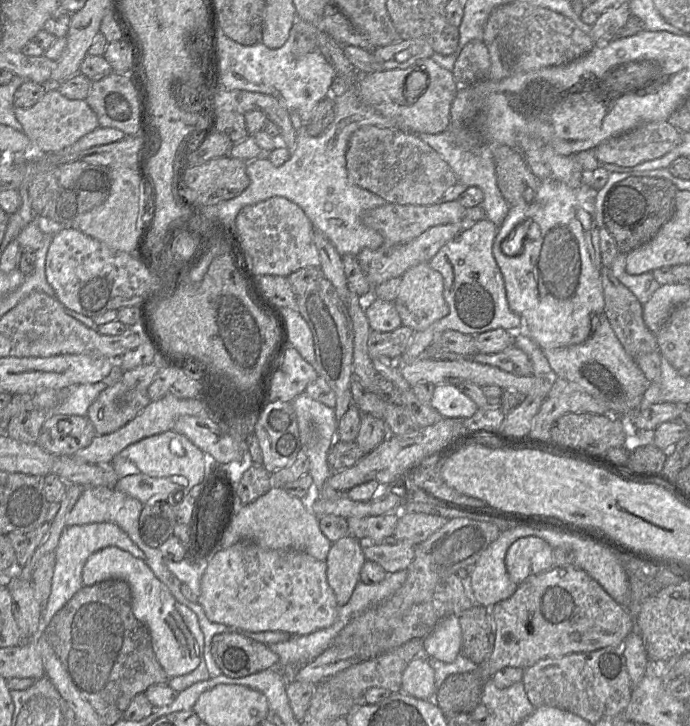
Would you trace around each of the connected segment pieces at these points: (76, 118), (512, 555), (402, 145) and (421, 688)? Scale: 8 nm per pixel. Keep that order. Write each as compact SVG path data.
M48 86L44 96L30 108L14 107L14 115L30 140L30 150L38 153L58 152L99 127L97 116L86 101L64 97L58 86Z
M523 537L508 548L505 565L511 581L519 585L526 579L550 570L553 549L537 537Z
M374 125L362 126L352 133L346 167L353 184L377 194L387 203L401 205L437 204L458 181L447 162L417 134Z
M423 654L413 658L402 673L401 690L414 698L433 700L436 694L434 670Z

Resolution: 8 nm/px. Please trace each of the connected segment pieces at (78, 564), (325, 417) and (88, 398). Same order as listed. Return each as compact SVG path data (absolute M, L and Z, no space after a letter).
M112 522L90 523L66 527L55 549L55 567L51 583L51 592L42 610L42 628L47 626L52 617L78 592L83 586L82 570L90 555L108 546L115 546L129 552L134 557L145 560L144 552L130 537Z
M305 391L295 397L291 404L296 413L301 449L304 449L308 460L309 470L313 482L309 487L309 496L319 497L319 491L326 480L331 476L333 471L328 465L328 452L336 440L336 418L333 408L312 399Z
M104 381L65 387L71 388L71 393L62 402L47 410L47 417L58 414L87 416L89 406L107 387Z

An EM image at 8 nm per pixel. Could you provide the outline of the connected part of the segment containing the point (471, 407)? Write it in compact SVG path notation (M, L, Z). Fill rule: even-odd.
M437 385L430 406L443 418L467 419L473 416L478 406L454 385Z

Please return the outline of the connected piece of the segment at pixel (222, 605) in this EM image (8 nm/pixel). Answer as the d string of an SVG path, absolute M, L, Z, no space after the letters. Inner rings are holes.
M240 541L229 548L218 549L204 561L198 603L207 618L241 632L287 632L304 636L331 626L338 616L339 605L329 586L325 561L300 551L269 550L251 541Z

